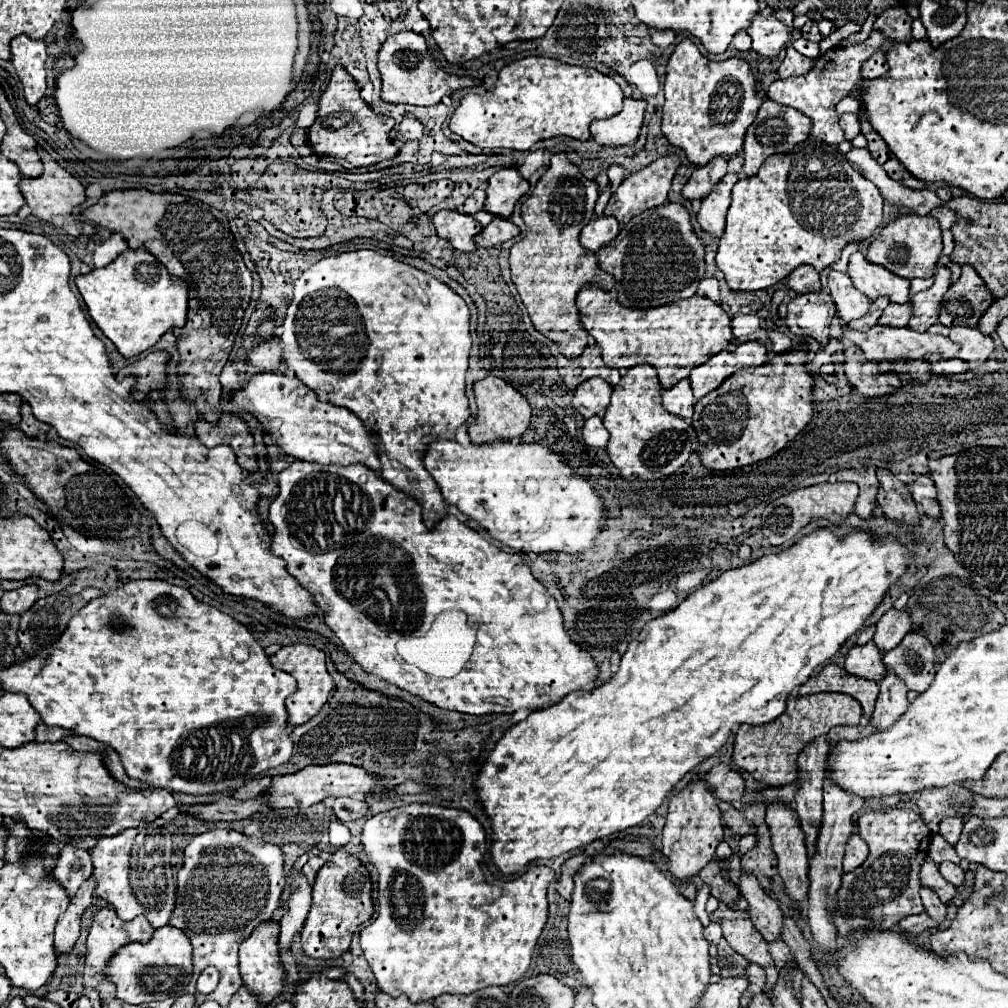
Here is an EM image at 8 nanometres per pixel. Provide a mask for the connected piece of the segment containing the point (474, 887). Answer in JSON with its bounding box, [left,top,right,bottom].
[360,804,554,1002]

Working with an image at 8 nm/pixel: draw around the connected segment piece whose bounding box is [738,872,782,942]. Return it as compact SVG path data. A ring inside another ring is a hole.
M750 872L740 874L738 890L740 890L742 898L746 898L746 902L748 902L748 914L750 914L750 920L754 922L754 926L758 928L758 932L768 942L776 940L780 936L780 922L782 922L782 910L776 904L776 900L772 900L762 890L762 886L758 884L758 878Z

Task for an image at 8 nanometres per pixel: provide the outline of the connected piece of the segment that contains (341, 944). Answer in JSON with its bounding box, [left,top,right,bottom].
[300,850,374,958]

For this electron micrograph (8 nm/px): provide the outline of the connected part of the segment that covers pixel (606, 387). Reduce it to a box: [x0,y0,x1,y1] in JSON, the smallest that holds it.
[574,378,612,416]

